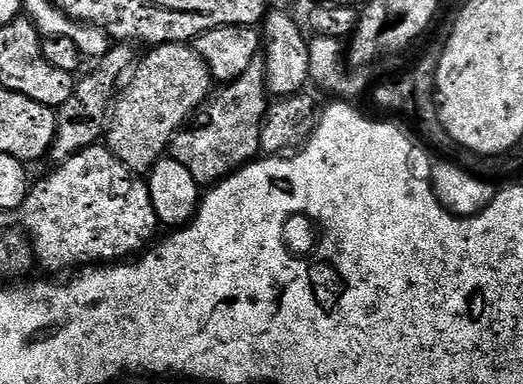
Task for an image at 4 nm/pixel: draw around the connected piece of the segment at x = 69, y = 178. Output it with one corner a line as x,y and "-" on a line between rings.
105,145
83,147
81,151
76,152
70,159
66,159
62,163
57,164
53,169
55,171
52,172
51,175
44,176
39,183
37,180
37,182
31,186
30,192
26,194
26,200
22,202
21,207
19,207
16,212
16,218
22,222
19,223
21,230
29,235
30,243
34,247
35,260
37,260
41,266
43,263
50,271
66,271
65,273
70,273
75,269
81,269
87,265
109,265
115,261
129,260
131,257
145,252
147,248
155,242
154,234
160,231
160,224
156,217
156,209
152,209
152,197
148,193
146,179
139,177
135,172
127,169
127,167
111,153
109,147

